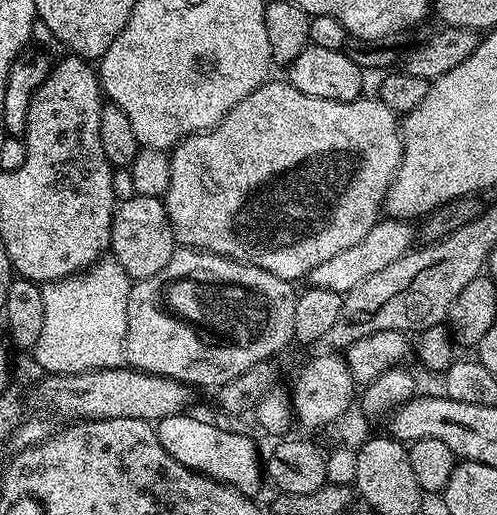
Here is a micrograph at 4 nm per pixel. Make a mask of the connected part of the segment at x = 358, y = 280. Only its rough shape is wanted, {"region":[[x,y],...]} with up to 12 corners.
{"region":[[378,219],[315,265],[308,286],[344,297],[414,246],[412,222]]}

